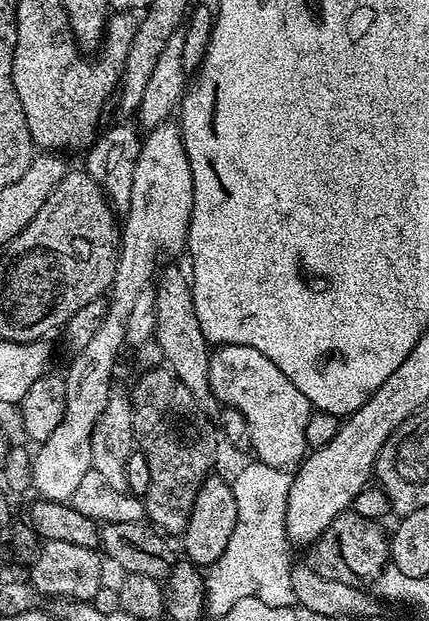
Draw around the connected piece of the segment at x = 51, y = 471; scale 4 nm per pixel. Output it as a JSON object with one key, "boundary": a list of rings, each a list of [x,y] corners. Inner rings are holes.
{"boundary":[[[169,121],[151,128],[143,136],[138,165],[134,165],[130,209],[122,219],[116,272],[106,295],[106,318],[90,340],[90,345],[71,356],[72,364],[68,371],[63,372],[66,413],[62,413],[58,429],[54,429],[48,440],[35,448],[32,456],[31,490],[37,491],[35,494],[39,498],[59,503],[69,502],[74,489],[78,489],[82,482],[82,477],[86,477],[86,473],[92,470],[90,433],[94,431],[94,425],[102,415],[102,409],[106,409],[106,401],[114,390],[112,374],[116,371],[116,358],[120,350],[126,347],[126,320],[130,318],[142,289],[146,289],[157,278],[158,268],[165,262],[163,259],[185,250],[193,209],[194,177],[190,173],[190,161],[186,157],[179,122]]]}

